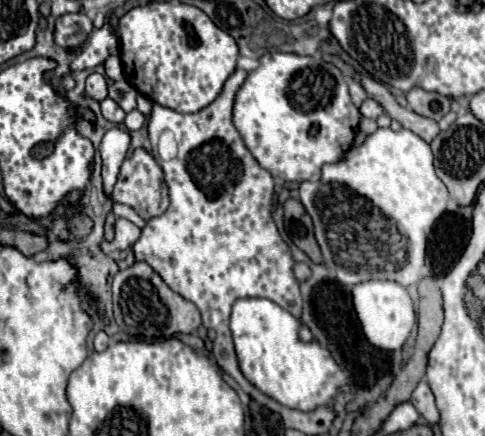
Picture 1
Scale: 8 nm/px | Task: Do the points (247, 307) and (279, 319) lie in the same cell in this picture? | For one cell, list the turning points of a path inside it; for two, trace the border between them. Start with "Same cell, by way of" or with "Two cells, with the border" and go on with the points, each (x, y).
Same cell, by way of (271, 314)

